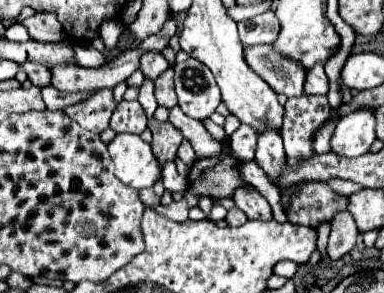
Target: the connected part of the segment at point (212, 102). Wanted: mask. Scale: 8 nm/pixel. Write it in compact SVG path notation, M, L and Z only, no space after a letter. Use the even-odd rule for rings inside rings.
M195 58L175 64L173 70L181 110L195 120L209 118L221 102L221 92L211 70Z

